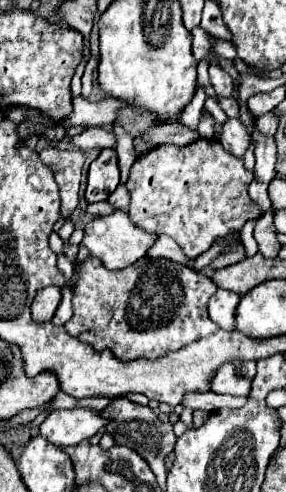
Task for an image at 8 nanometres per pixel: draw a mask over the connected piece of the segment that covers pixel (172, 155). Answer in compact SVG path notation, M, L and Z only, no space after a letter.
M199 138L197 142L183 148L173 144L161 144L151 152L139 156L131 168L131 176L125 184L131 196L129 216L143 230L171 236L181 246L183 254L189 260L195 260L217 238L227 238L229 234L241 236L241 228L247 220L261 218L261 208L247 194L247 186L251 180L253 174L245 170L243 160L237 160L233 154L229 154L219 140Z

